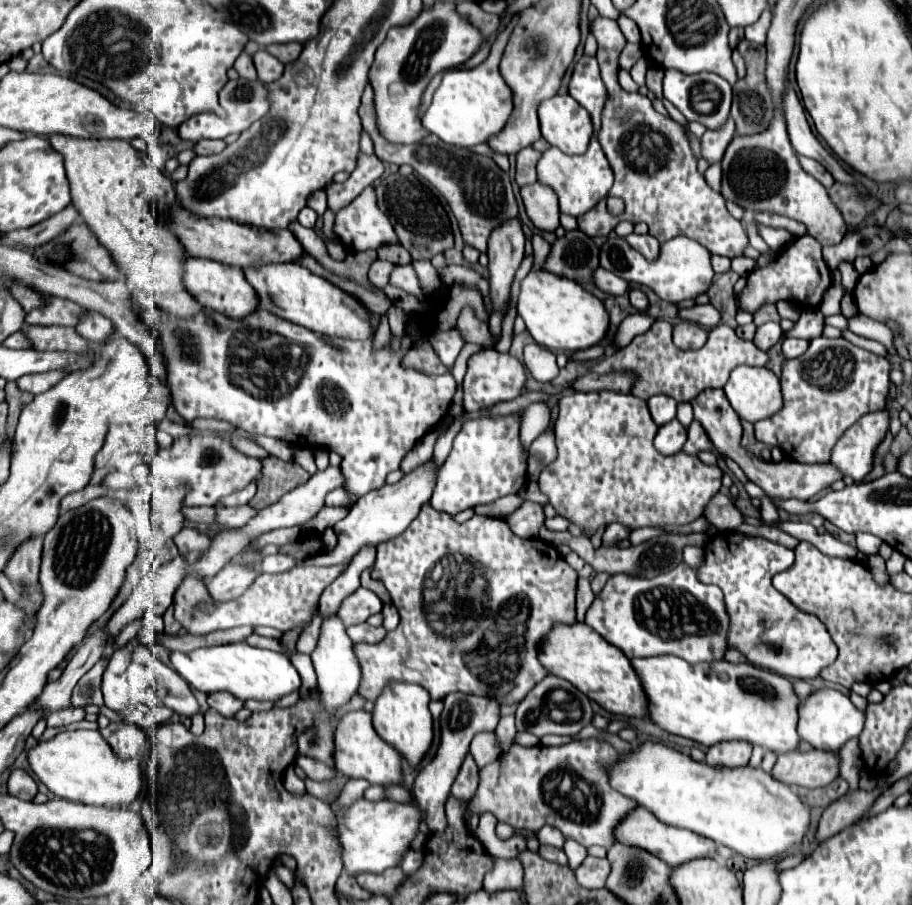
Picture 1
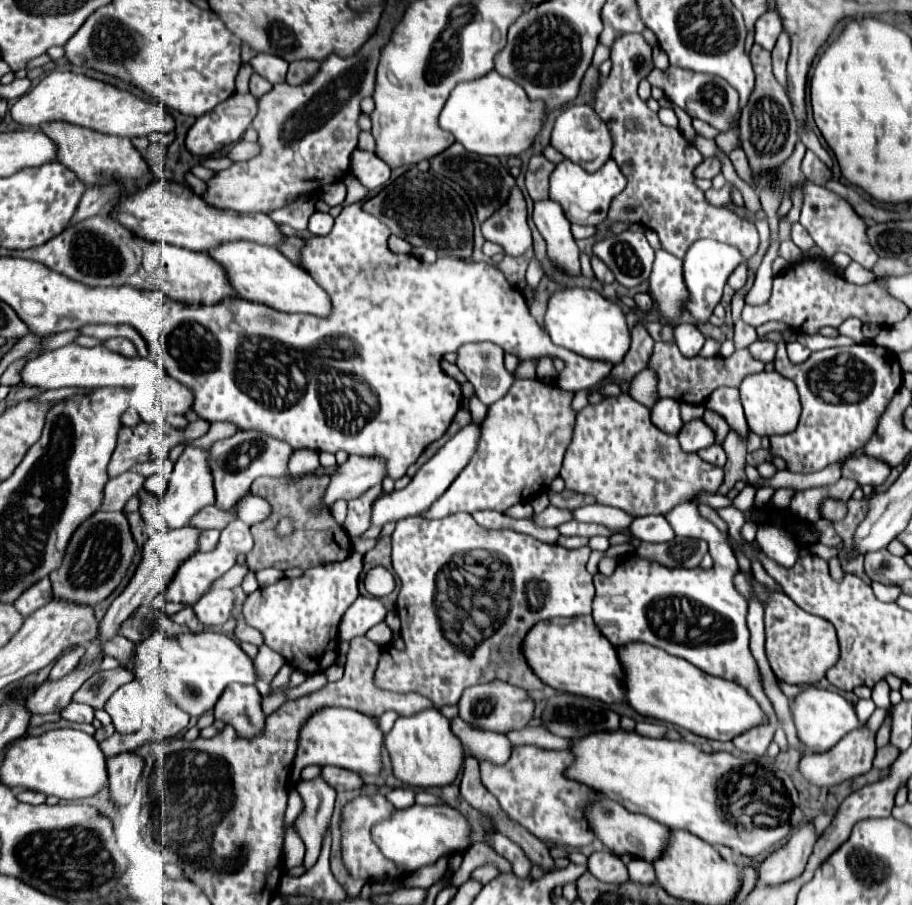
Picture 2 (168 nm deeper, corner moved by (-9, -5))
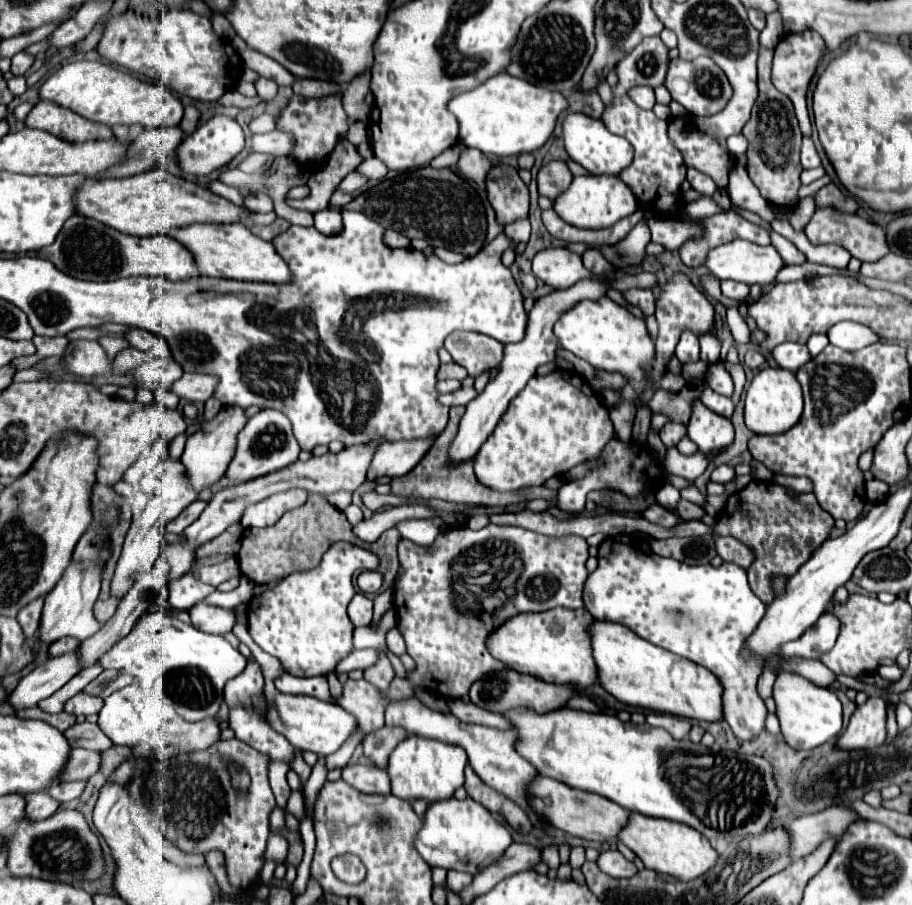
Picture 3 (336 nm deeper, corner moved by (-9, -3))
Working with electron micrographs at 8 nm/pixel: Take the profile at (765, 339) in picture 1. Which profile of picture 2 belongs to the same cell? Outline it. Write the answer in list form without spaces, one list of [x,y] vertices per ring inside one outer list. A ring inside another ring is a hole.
[[[755,341],[747,347],[755,359],[761,359],[763,363],[771,363],[775,359],[775,343],[773,341]]]

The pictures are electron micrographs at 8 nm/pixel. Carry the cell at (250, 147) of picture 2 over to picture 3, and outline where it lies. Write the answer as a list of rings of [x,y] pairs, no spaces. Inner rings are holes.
[[[283,131],[253,135],[251,147],[253,147],[253,151],[259,151],[259,153],[271,153],[275,157],[289,157],[291,149],[293,149],[293,137]]]

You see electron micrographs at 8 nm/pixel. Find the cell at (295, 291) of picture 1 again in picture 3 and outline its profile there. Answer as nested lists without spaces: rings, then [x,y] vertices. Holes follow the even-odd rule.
[[[189,225],[183,229],[169,229],[169,237],[185,245],[195,257],[195,265],[201,275],[241,279],[241,281],[263,281],[263,283],[287,283],[291,271],[281,255],[269,241],[259,239],[247,227],[239,225]]]

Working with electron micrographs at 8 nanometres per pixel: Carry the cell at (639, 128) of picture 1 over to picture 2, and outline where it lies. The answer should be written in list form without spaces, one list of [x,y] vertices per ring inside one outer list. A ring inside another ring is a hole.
[[[627,33],[627,35],[619,35],[619,39],[615,39],[613,47],[611,47],[611,73],[609,77],[603,81],[601,89],[597,91],[595,97],[595,111],[597,115],[605,121],[607,129],[611,131],[611,139],[613,139],[613,161],[619,165],[621,173],[627,177],[627,187],[623,193],[619,193],[609,207],[607,219],[603,223],[597,225],[597,233],[595,239],[605,239],[611,233],[611,225],[613,223],[639,223],[645,229],[651,229],[659,235],[661,247],[665,251],[669,251],[671,255],[683,259],[687,247],[697,241],[697,239],[715,239],[721,243],[727,243],[735,249],[739,249],[739,253],[743,255],[743,259],[749,259],[757,253],[759,249],[759,233],[755,229],[753,223],[741,219],[739,215],[735,215],[733,211],[725,209],[725,207],[715,207],[705,199],[705,193],[695,185],[695,167],[703,161],[701,153],[681,135],[681,131],[677,127],[667,127],[659,121],[657,113],[651,111],[647,107],[647,103],[637,95],[637,85],[643,77],[649,75],[649,71],[653,69],[653,61],[651,61],[651,47],[645,43],[645,39],[639,33]],[[625,207],[633,207],[633,211],[625,211]]]

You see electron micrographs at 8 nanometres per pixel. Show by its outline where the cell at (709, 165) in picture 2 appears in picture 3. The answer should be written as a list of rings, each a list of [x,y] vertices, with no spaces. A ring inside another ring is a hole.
[[[689,169],[689,171],[687,171],[687,181],[689,181],[691,187],[693,187],[697,193],[701,193],[701,195],[711,197],[711,195],[717,191],[717,185],[713,183],[713,179],[711,179],[709,175],[697,171],[697,169]]]

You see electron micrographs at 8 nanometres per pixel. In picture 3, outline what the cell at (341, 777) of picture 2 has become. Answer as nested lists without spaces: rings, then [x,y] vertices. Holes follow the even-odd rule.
[[[347,765],[343,769],[343,779],[363,793],[391,793],[391,779],[387,777],[387,771],[373,765]]]

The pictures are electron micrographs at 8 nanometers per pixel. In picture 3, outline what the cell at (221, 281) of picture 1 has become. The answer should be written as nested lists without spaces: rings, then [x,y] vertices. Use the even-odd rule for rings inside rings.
[[[77,213],[67,219],[67,225],[63,225],[55,243],[31,255],[51,261],[59,271],[75,279],[87,279],[87,281],[113,281],[131,275],[147,275],[147,277],[161,275],[171,281],[181,281],[199,275],[193,255],[183,245],[179,245],[179,241],[167,235],[153,235],[153,237],[125,235],[115,231],[113,227],[107,227],[99,221],[93,221]]]

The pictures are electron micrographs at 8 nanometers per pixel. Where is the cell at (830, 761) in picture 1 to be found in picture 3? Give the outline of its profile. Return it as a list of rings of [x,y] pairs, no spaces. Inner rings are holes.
[[[869,697],[863,705],[859,705],[847,725],[847,731],[837,741],[843,749],[867,749],[879,747],[885,743],[885,707],[887,701],[883,697]]]

